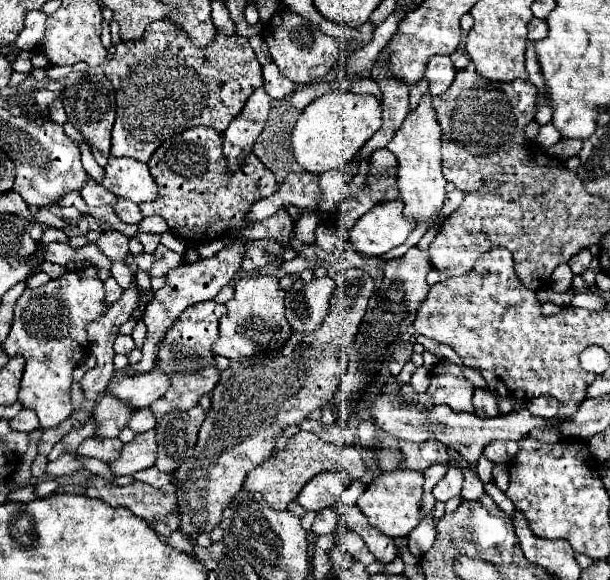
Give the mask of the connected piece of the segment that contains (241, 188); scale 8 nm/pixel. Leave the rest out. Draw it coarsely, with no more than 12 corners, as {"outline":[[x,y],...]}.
{"outline":[[187,129],[149,159],[161,215],[185,245],[237,231],[293,239],[279,209],[249,221],[277,179],[247,153],[227,171],[223,133]]}

